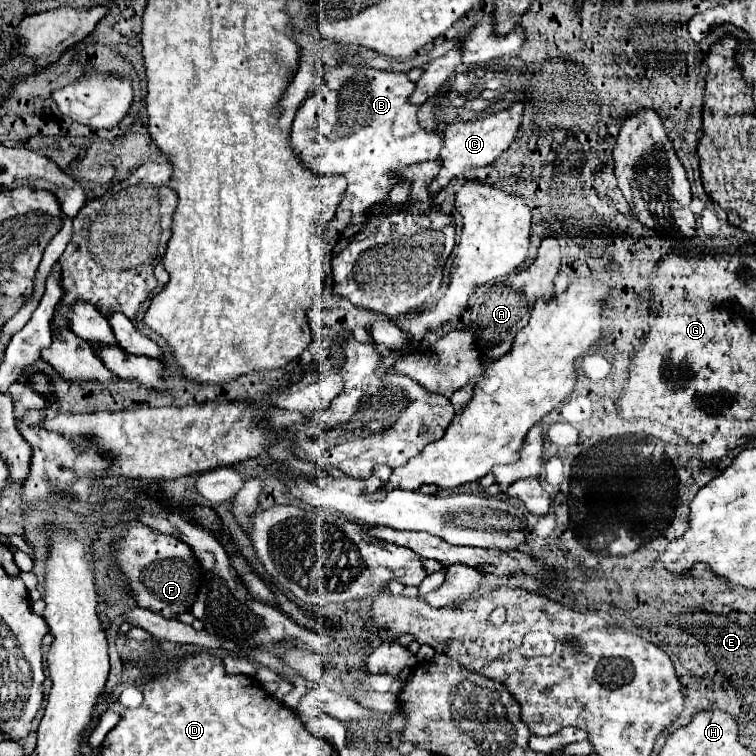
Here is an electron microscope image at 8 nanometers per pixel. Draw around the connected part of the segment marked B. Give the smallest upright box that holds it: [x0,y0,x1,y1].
[291,64,441,230]

